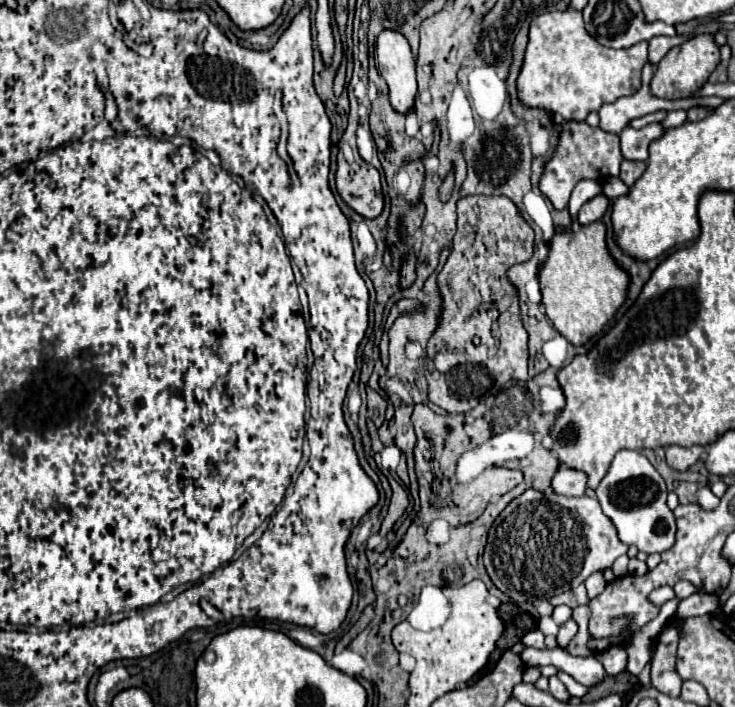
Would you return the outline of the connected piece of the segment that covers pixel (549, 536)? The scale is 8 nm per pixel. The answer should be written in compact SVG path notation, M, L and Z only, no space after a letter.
M527 489L495 519L483 561L493 585L515 603L523 603L551 599L575 589L591 573L611 567L623 553L627 553L627 545L615 535L615 527L603 515L597 499L587 495L563 497Z

